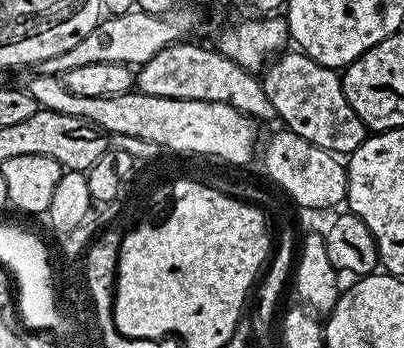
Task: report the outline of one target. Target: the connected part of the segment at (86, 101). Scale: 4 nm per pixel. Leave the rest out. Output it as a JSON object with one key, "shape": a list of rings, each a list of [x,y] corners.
{"shape":[[[36,73],[34,77],[25,82],[25,88],[31,93],[33,100],[37,100],[39,107],[53,112],[65,112],[65,116],[84,118],[108,135],[137,136],[141,140],[157,144],[164,151],[172,150],[175,154],[208,154],[209,157],[220,158],[231,166],[243,166],[254,154],[256,157],[255,141],[259,138],[259,130],[255,127],[258,126],[256,119],[237,112],[237,108],[229,108],[229,104],[213,104],[205,100],[173,100],[141,93],[136,93],[135,98],[131,98],[130,93],[117,96],[77,96],[69,92],[62,77],[41,73]]]}

